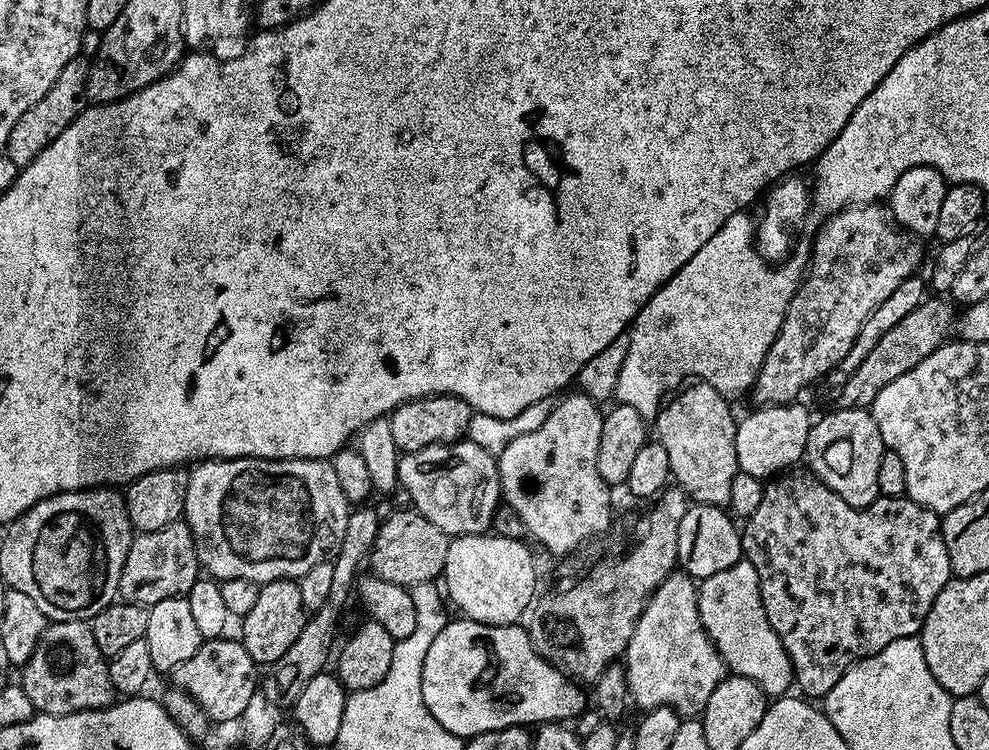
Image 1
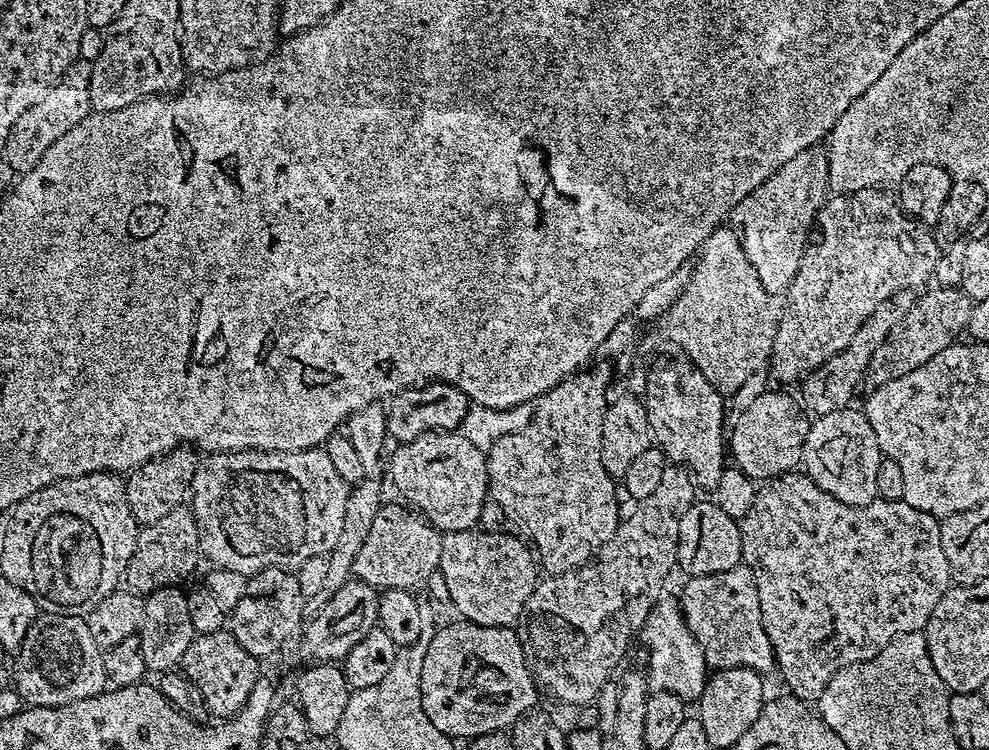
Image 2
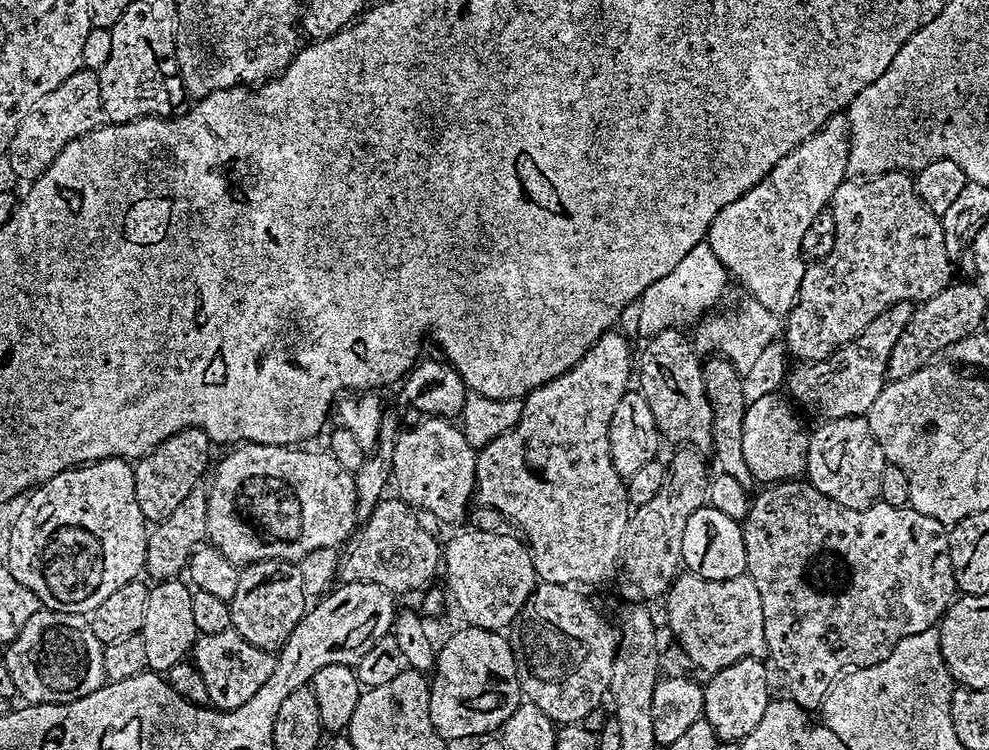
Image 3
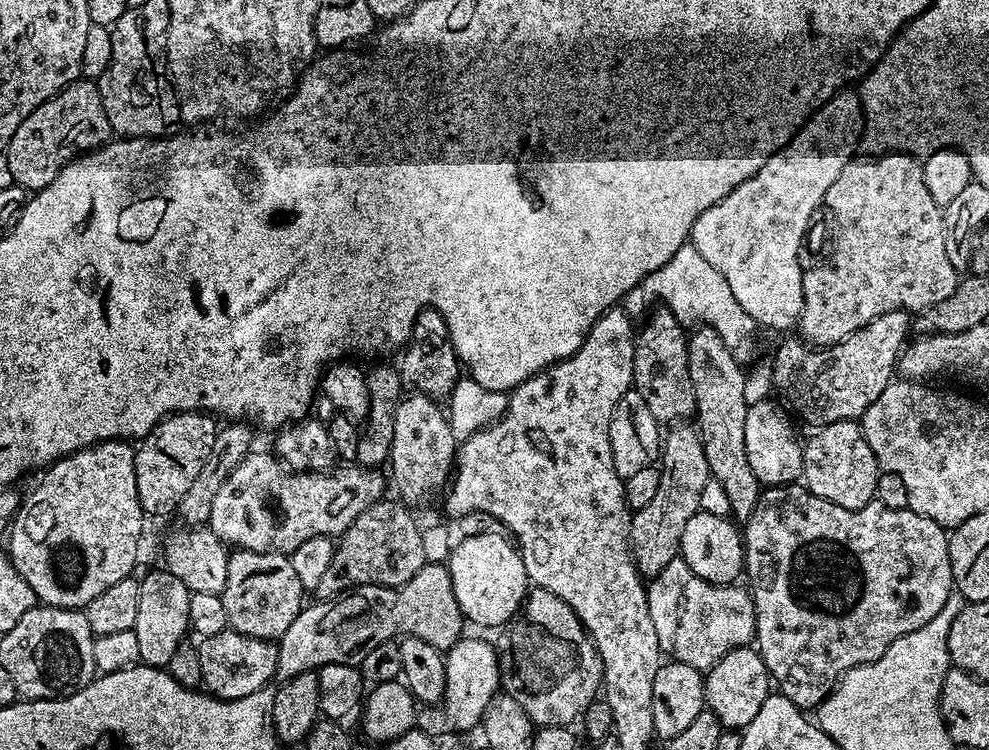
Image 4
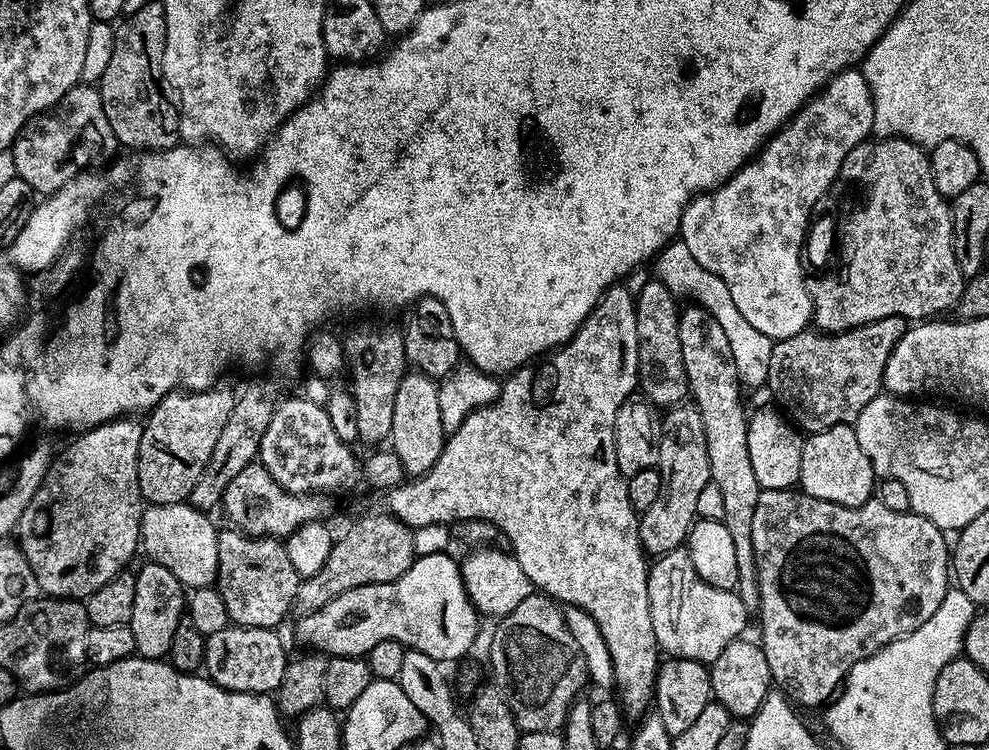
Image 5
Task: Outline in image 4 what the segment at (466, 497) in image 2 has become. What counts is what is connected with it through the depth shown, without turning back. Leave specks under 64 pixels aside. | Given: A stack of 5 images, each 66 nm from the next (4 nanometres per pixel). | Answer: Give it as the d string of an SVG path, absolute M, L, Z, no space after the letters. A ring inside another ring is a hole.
M405 395L394 414L394 446L390 457L390 469L396 488L401 492L399 495L408 502L434 495L449 483L457 460L458 437L448 425L445 409L428 396Z

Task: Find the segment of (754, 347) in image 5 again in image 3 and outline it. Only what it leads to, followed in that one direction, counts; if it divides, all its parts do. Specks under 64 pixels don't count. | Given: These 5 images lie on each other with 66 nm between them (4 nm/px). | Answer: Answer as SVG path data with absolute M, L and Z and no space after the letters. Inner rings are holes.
M706 240L699 243L678 262L677 266L674 266L673 270L670 270L669 274L652 282L640 296L636 304L637 334L642 340L647 340L664 329L684 330L688 325L695 325L717 304L729 280L729 275L714 254L713 248Z

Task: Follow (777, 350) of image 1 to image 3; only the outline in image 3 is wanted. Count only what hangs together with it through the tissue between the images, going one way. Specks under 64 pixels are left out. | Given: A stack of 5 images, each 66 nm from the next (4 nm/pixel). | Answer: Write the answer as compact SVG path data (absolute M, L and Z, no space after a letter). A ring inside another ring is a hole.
M897 170L894 172L883 172L877 176L845 178L838 186L838 190L834 190L830 201L831 212L832 245L829 246L828 253L821 260L816 260L813 264L811 261L805 267L802 286L798 290L796 300L792 303L792 309L786 313L786 319L782 324L782 339L787 345L787 351L793 357L796 355L795 359L800 362L826 359L830 354L834 354L834 350L838 350L843 344L850 342L850 338L854 338L862 330L866 330L866 326L870 326L870 322L874 322L874 318L878 318L878 314L882 314L882 310L894 306L894 302L929 300L934 298L934 294L938 294L938 290L942 290L948 284L953 283L954 280L954 276L952 276L954 261L946 254L946 238L942 234L940 217L934 215L928 208L928 205L918 198L915 179L909 173Z

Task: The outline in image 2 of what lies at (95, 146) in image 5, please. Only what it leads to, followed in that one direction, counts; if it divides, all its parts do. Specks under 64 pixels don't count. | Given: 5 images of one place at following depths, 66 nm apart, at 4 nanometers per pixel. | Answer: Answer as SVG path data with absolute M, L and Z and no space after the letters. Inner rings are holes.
M76 59L66 70L66 74L58 78L56 85L46 90L46 94L42 94L42 98L38 98L38 102L34 102L34 106L30 106L30 110L26 110L26 114L22 114L22 118L18 118L14 126L10 126L10 134L6 134L6 146L2 149L2 158L6 166L10 166L13 174L34 170L34 166L42 162L42 154L46 154L46 150L50 150L50 146L54 146L54 142L58 142L58 138L66 134L66 130L74 130L74 126L78 126L78 122L82 122L92 112L90 106L92 60L84 59Z

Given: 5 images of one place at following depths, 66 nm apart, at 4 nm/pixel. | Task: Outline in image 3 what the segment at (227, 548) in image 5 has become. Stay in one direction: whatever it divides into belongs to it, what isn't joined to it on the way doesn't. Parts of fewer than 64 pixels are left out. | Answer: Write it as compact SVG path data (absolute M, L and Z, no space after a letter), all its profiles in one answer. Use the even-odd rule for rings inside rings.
M263 560L243 565L240 568L238 590L234 590L234 598L228 609L232 615L232 629L246 638L250 646L258 646L273 654L279 652L306 611L299 563L290 560Z

